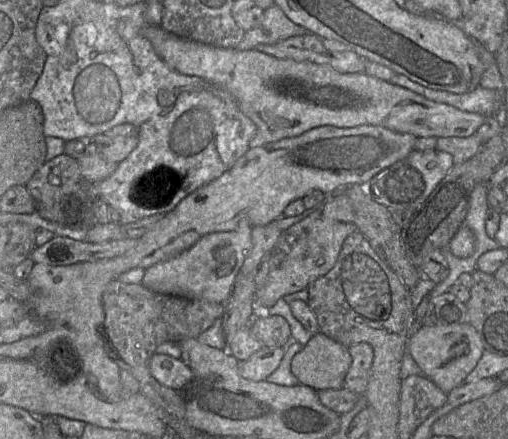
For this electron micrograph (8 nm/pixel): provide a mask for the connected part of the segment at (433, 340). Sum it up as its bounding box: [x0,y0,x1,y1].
[407,322,485,394]

